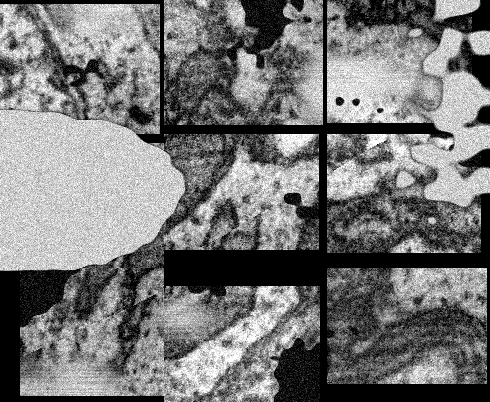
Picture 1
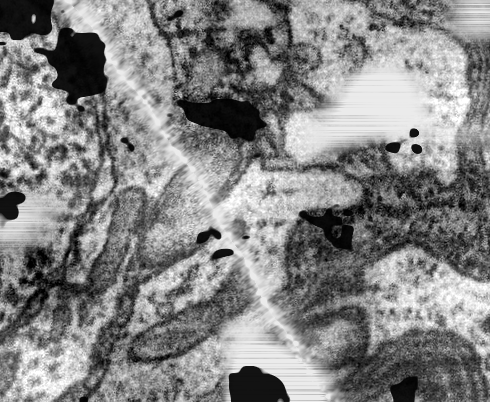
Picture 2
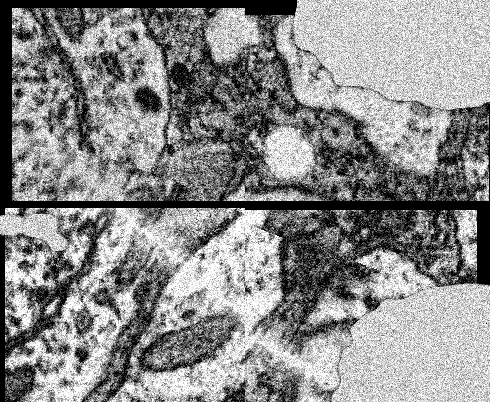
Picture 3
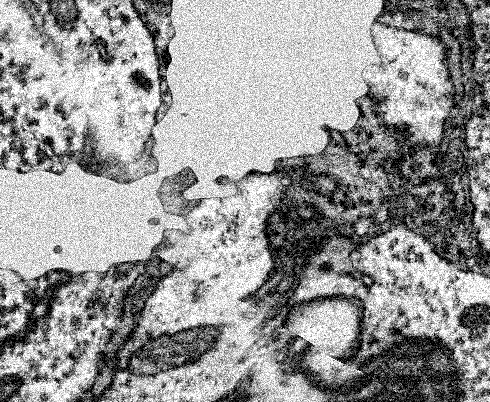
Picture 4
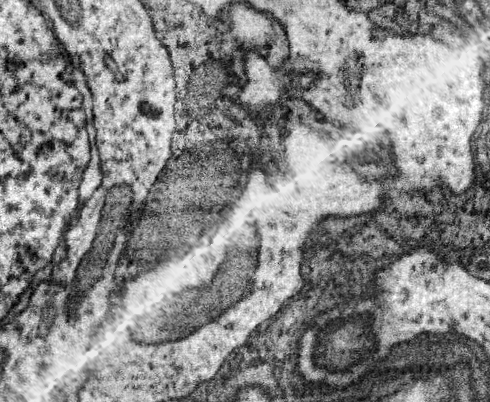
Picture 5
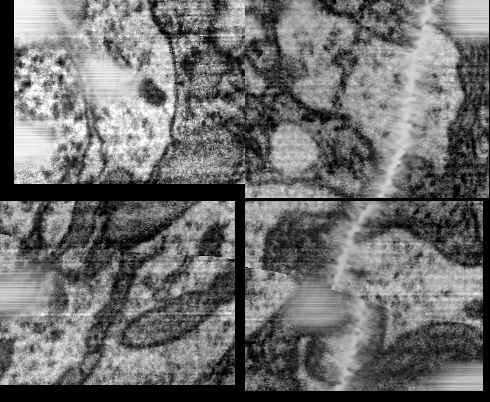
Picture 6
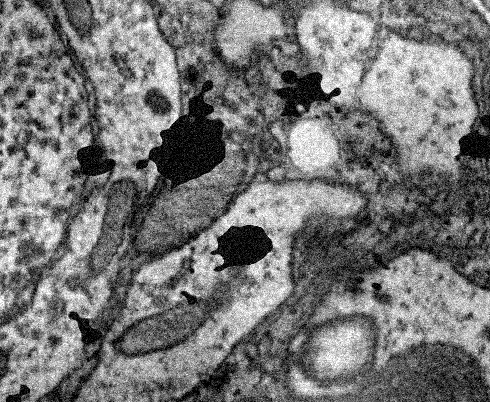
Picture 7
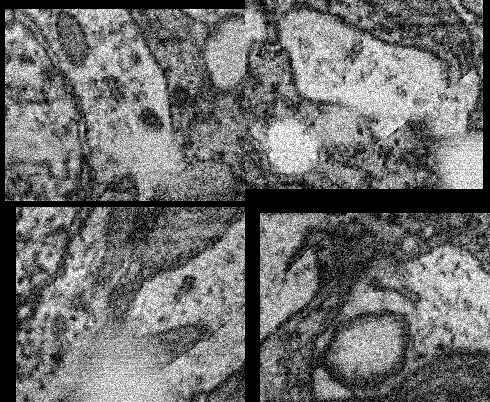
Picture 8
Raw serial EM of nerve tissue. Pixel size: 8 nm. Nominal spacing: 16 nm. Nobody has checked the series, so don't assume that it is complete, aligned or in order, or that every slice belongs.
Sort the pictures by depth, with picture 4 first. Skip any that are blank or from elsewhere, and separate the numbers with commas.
4, 8, 3, 7, 6, 2, 5, 1

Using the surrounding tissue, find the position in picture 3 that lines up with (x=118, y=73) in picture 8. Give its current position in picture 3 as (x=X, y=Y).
(x=116, y=51)

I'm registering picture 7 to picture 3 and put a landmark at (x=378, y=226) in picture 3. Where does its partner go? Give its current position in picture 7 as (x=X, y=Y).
(x=414, y=226)

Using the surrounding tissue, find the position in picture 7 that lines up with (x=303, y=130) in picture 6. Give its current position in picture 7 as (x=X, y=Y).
(x=323, y=126)

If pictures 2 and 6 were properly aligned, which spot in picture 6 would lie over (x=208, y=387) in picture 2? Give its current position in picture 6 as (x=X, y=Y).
(x=204, y=372)

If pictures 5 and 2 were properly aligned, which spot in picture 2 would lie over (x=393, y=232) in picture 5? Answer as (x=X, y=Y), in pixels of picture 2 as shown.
(x=381, y=228)

